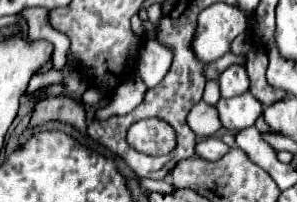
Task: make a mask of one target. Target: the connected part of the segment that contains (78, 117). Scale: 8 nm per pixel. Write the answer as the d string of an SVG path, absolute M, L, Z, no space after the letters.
M50 97L40 103L36 103L30 125L28 127L38 127L48 121L60 121L72 125L76 131L86 135L86 117L84 117L84 107L78 99L72 97Z

